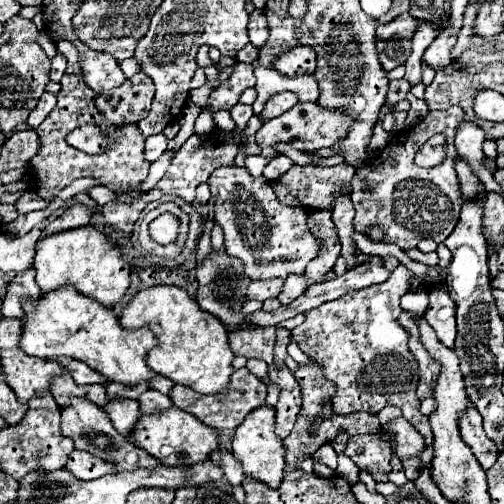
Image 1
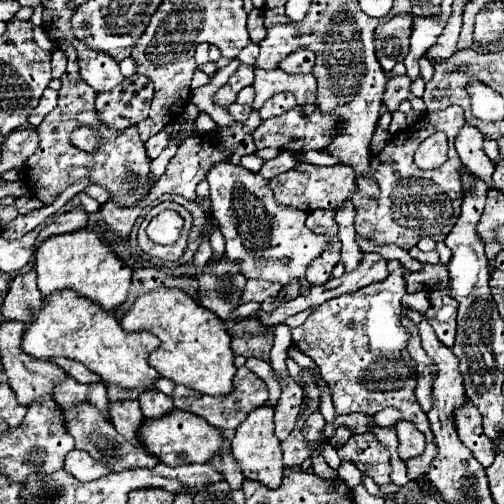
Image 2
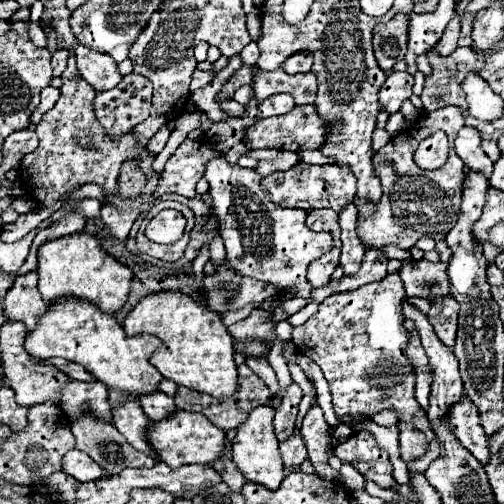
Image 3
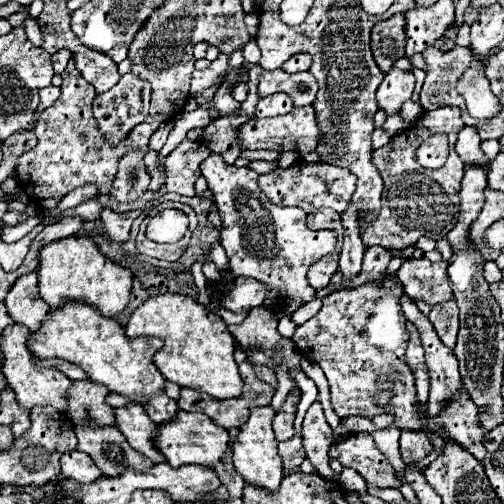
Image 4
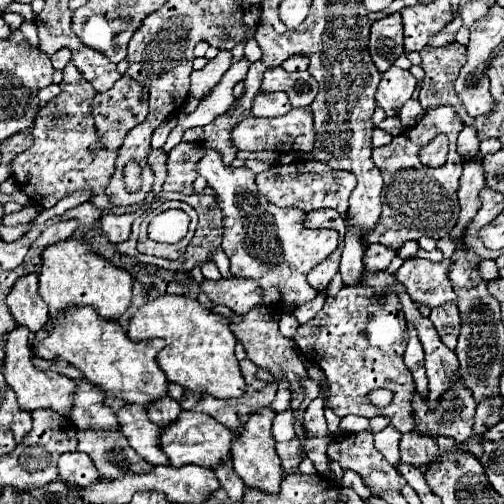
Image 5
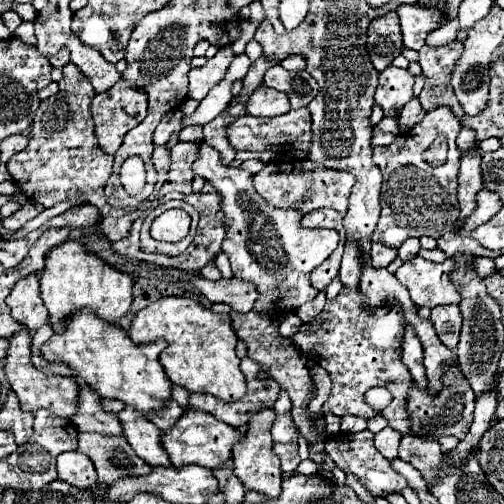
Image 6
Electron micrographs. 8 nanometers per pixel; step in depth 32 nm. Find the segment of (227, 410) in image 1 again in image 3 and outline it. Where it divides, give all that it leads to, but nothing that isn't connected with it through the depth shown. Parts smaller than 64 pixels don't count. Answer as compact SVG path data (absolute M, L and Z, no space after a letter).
M242 364L242 366L238 368L238 392L232 394L230 398L224 398L224 400L211 398L208 394L192 392L190 388L178 386L176 396L174 396L174 402L176 402L176 406L178 406L180 410L204 414L214 426L218 426L218 428L222 428L222 430L232 430L232 428L240 426L240 424L248 418L250 410L254 410L256 406L264 406L264 404L270 402L270 390L268 390L268 386L266 386L246 364Z

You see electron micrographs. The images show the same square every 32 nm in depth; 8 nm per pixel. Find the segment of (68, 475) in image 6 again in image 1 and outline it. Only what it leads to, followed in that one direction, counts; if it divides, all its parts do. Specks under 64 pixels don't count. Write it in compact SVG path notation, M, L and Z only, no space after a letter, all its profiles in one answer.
M74 450L68 456L66 470L70 470L78 480L94 480L94 478L100 478L100 476L106 476L106 474L114 474L116 466L110 464L110 462L104 462L104 460L92 456L88 452Z

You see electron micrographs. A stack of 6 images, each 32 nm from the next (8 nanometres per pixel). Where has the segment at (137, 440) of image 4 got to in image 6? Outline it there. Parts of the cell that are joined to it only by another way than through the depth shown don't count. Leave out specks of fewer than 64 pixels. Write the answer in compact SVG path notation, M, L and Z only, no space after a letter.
M124 406L118 412L118 420L122 424L126 440L146 464L172 466L168 460L168 454L160 444L160 436L162 436L160 428L156 428L156 424L152 424L142 412L138 412L136 408Z

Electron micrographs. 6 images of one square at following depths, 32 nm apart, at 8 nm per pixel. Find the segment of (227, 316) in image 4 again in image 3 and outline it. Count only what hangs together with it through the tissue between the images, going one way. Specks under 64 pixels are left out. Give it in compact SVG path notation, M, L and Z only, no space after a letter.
M248 304L242 309L226 312L226 314L224 314L224 316L222 316L222 318L224 318L225 326L228 327L228 326L230 326L230 324L234 324L240 320L245 319L246 317L248 317L250 315L251 311L257 307L259 307L259 306L254 305L254 304Z

